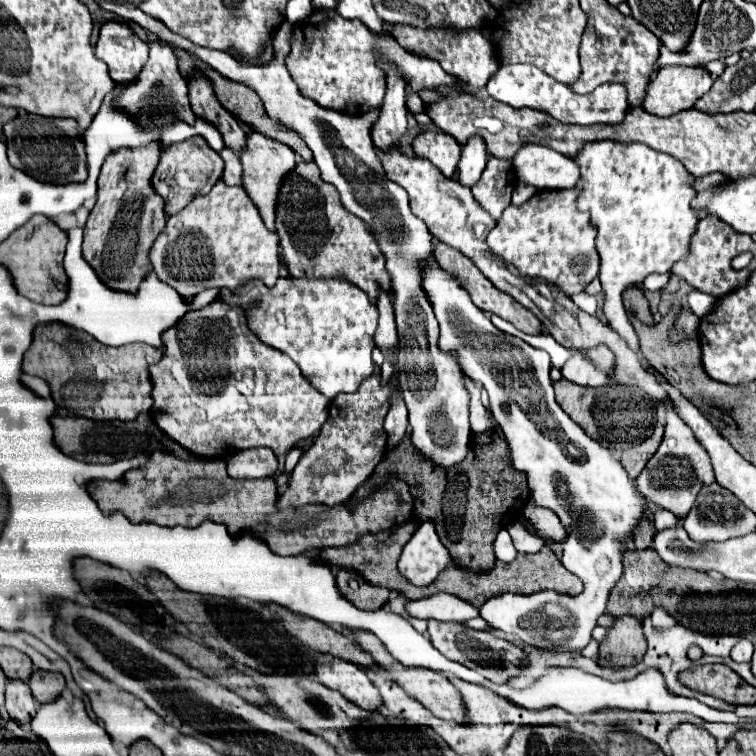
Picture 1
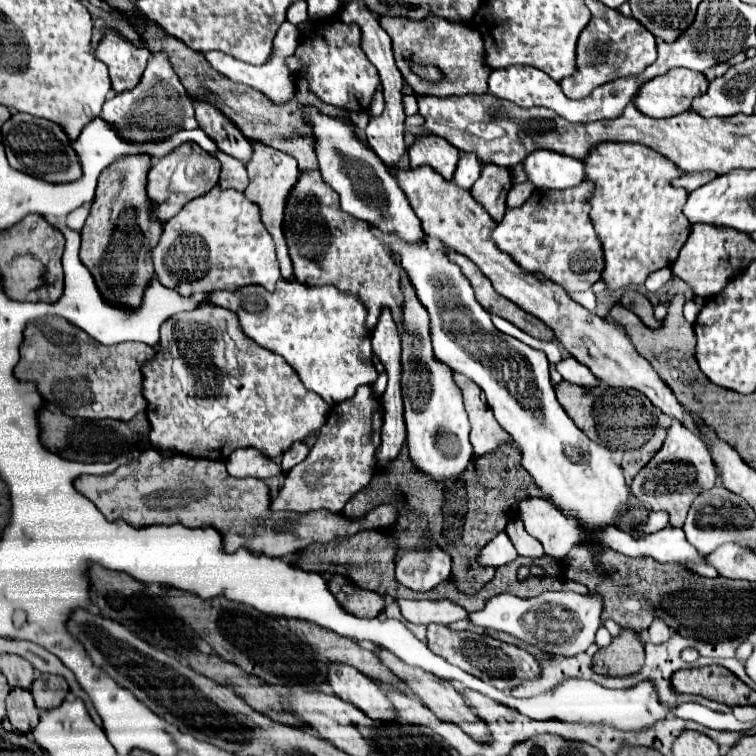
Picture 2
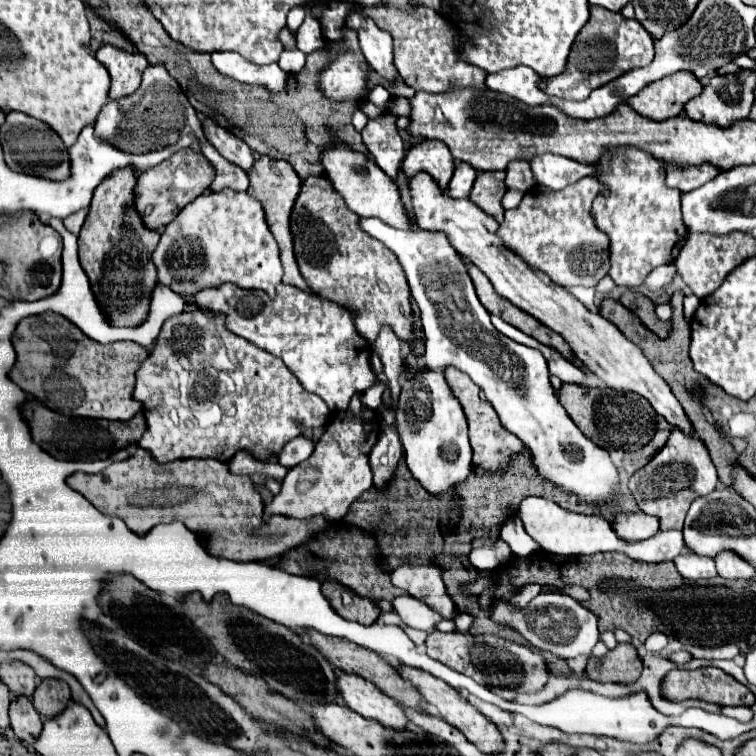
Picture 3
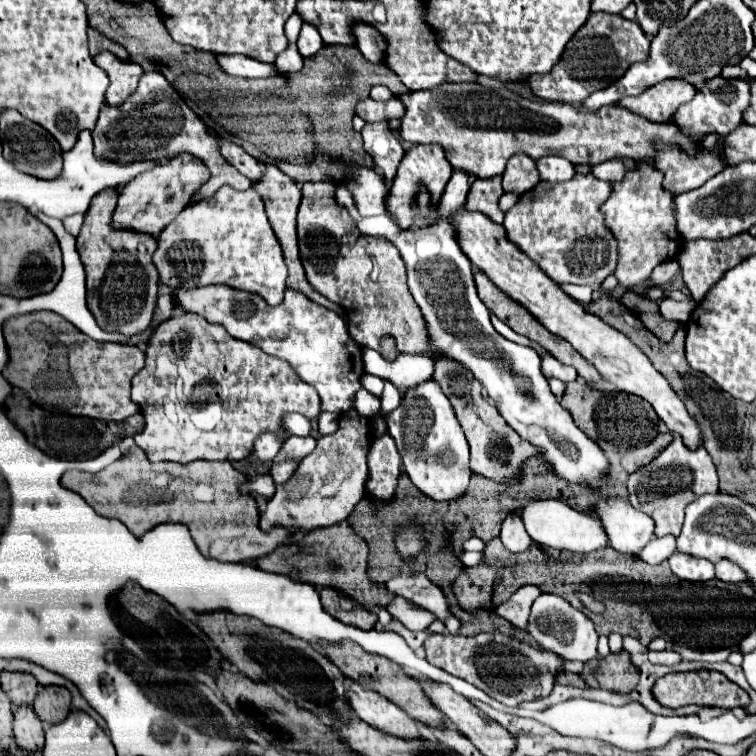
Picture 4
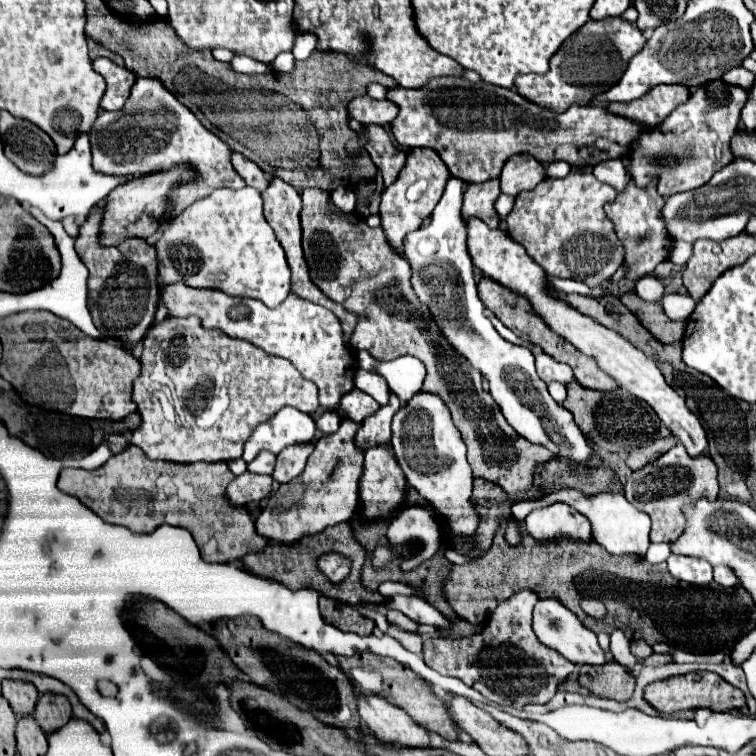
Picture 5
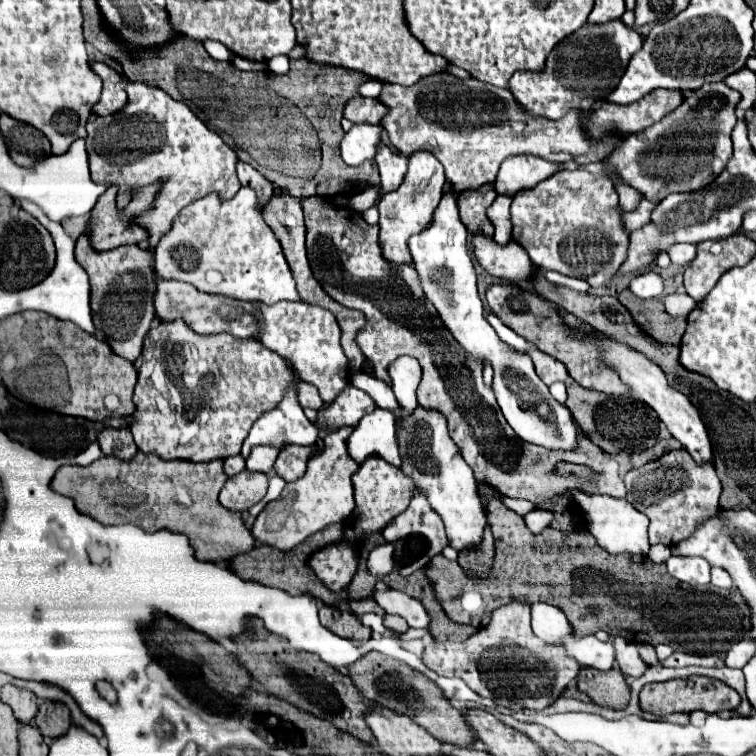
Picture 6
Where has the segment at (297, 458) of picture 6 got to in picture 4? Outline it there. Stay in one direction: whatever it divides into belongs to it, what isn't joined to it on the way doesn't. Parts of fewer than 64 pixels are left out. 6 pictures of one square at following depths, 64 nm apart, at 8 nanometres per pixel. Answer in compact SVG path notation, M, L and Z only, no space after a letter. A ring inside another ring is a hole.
M280 462L280 464L272 464L270 474L272 474L272 478L274 478L276 484L282 484L282 482L286 482L286 480L294 474L296 466L298 466L298 462Z

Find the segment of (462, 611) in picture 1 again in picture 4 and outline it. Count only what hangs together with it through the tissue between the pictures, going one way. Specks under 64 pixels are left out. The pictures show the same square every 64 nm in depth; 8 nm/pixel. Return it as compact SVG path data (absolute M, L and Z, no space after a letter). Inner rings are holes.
M396 596L388 604L388 612L392 618L400 620L408 630L428 630L428 626L434 622L434 614L424 610L422 606L414 604L412 600L406 600L404 596Z

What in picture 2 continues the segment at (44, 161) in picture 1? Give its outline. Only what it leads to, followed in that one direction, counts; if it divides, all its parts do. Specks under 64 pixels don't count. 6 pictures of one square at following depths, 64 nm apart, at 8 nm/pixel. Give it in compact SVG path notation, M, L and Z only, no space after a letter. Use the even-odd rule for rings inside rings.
M20 114L20 118L8 120L2 126L2 142L6 148L6 156L12 168L22 170L34 178L46 180L46 182L74 182L82 176L82 168L78 164L78 154L72 148L72 142L66 138L64 128L60 128L54 122L42 120L42 118L28 118Z

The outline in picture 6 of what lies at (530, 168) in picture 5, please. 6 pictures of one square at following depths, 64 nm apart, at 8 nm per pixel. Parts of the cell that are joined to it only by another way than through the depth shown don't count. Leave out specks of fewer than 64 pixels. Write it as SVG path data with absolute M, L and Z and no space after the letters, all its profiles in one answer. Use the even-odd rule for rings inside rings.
M512 156L502 162L500 172L496 176L496 192L514 196L514 192L522 188L532 188L534 184L542 182L556 174L560 164L552 164L534 156Z

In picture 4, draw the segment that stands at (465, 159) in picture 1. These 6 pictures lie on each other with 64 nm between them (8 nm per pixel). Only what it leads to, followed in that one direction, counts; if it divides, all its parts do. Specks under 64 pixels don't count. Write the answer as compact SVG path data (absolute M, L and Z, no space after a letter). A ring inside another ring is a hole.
M454 170L442 198L440 198L440 216L442 220L428 228L410 228L402 232L388 216L361 216L356 210L352 195L344 186L336 188L336 200L344 206L356 220L357 227L366 236L382 236L394 244L406 264L408 286L422 308L422 316L426 320L426 330L430 334L430 352L423 355L400 353L394 362L386 362L376 350L364 352L364 370L368 374L390 380L400 392L406 392L420 382L428 380L434 372L432 356L450 356L458 360L466 370L482 382L490 400L496 404L500 416L506 424L518 432L526 442L534 444L540 456L552 466L552 470L572 484L582 484L584 488L596 488L606 482L610 462L604 452L594 444L580 428L574 424L572 416L560 406L558 398L552 394L548 386L548 378L542 376L542 362L536 350L528 346L514 344L500 336L492 322L490 312L484 308L476 294L472 264L460 250L456 242L456 230L450 224L450 216L456 208L460 208L468 196L472 176L468 172Z

